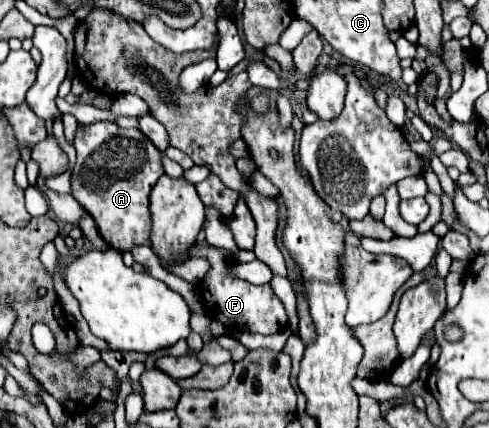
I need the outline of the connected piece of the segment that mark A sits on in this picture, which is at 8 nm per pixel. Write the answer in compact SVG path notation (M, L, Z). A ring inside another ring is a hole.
M97 122L89 124L75 134L75 150L77 150L77 164L71 172L71 188L73 198L93 216L95 226L103 240L117 250L127 252L131 246L145 244L151 246L151 212L149 212L149 192L155 182L163 176L161 166L161 152L141 134L141 130L125 130L119 128L115 122Z

